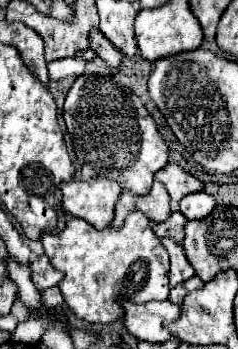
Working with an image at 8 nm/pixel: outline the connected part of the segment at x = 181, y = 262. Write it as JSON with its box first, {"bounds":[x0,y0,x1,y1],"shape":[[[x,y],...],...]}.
{"bounds":[161,237,195,287],"shape":[[[171,237],[161,239],[161,243],[165,245],[165,249],[169,251],[169,257],[171,257],[171,269],[169,269],[171,287],[175,287],[177,283],[193,277],[195,271],[191,269],[191,263],[187,261],[187,255],[183,253],[183,245],[177,243],[177,241],[171,241]]]}

